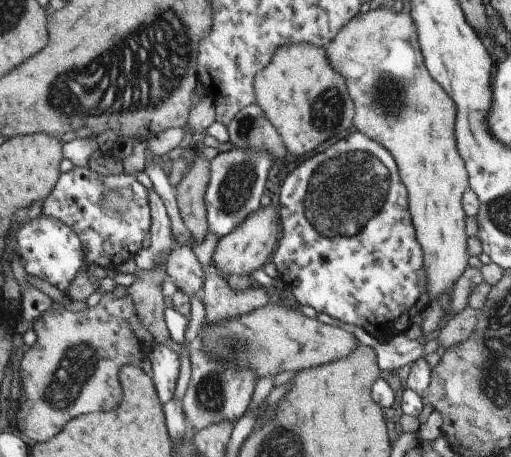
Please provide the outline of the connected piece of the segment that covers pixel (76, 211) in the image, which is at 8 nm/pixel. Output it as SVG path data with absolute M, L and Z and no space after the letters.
M74 166L73 170L59 176L56 186L44 201L41 213L71 226L87 250L83 270L79 270L77 278L73 278L71 288L67 288L69 300L88 299L100 288L99 280L89 276L89 266L118 268L142 249L143 240L151 231L152 218L148 190L135 177L125 173L103 176L89 167Z

